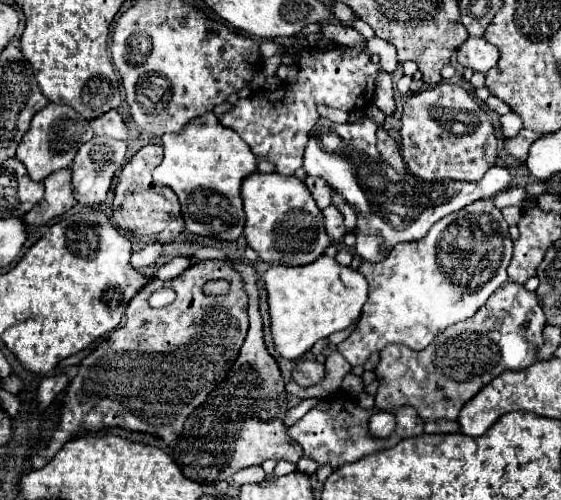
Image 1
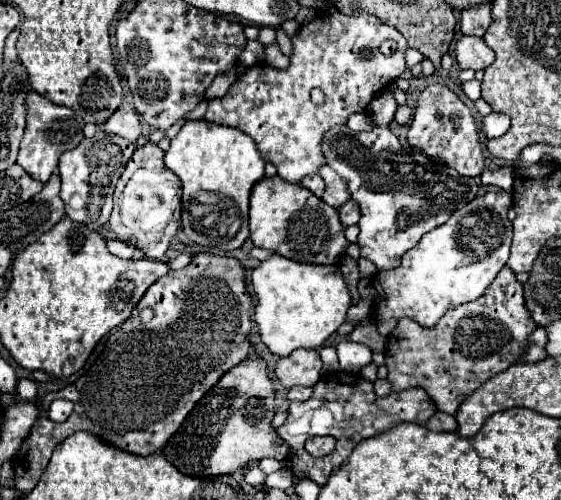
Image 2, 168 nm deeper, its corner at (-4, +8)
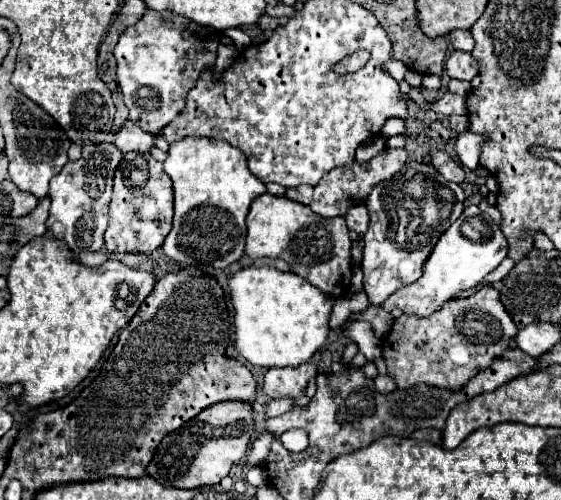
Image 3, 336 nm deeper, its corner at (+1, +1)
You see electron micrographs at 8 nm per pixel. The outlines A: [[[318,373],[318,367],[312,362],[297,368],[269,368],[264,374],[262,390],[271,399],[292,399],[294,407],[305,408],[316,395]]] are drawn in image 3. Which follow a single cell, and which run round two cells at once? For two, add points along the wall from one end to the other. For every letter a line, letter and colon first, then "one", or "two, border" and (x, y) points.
A: one

